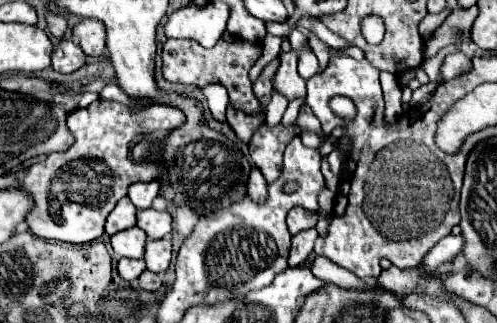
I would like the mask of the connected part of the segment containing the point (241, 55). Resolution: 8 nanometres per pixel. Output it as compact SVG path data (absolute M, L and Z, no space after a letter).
M223 38L213 48L203 48L195 40L167 40L163 46L163 76L169 82L181 82L181 84L223 84L229 92L229 104L243 112L257 112L259 102L251 90L249 80L249 68L255 64L255 60L261 56L261 48L255 48L253 44L239 42L229 44Z

